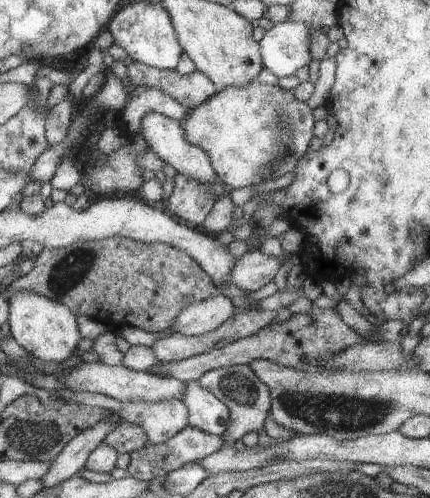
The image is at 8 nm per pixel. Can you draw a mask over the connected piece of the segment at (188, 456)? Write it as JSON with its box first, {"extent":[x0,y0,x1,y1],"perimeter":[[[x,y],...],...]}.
{"extent":[127,426,224,482],"perimeter":[[[187,426],[166,442],[152,443],[148,441],[144,448],[132,452],[132,454],[130,454],[130,463],[127,471],[132,478],[136,478],[136,480],[140,480],[140,482],[163,479],[167,474],[179,469],[186,463],[196,464],[197,461],[201,461],[205,456],[214,454],[214,452],[220,450],[222,446],[224,446],[224,438],[220,438],[220,435],[212,436],[212,434],[208,434],[208,432],[200,430],[200,428]]]}

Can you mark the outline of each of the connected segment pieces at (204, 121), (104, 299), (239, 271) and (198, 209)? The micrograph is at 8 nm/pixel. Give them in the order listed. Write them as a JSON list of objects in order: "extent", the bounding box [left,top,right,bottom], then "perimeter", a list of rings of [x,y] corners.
[{"extent":[178,80,316,190],"perimeter":[[[258,80],[215,92],[178,122],[183,124],[186,142],[202,148],[210,156],[219,182],[234,190],[293,172],[316,135],[313,110],[307,102],[299,101],[292,89]]]},{"extent":[3,235,219,332],"perimeter":[[[116,235],[97,241],[80,241],[64,248],[44,247],[34,259],[31,272],[7,282],[8,288],[3,292],[4,297],[8,299],[16,292],[44,295],[50,300],[64,303],[77,317],[84,314],[96,322],[106,320],[110,324],[114,312],[114,324],[119,331],[122,324],[130,322],[133,330],[140,328],[146,332],[160,332],[170,328],[172,320],[188,304],[208,300],[219,293],[216,283],[198,262],[168,243],[145,243]]]},{"extent":[226,248,283,291],"perimeter":[[[259,248],[238,257],[232,266],[226,284],[234,284],[242,290],[255,291],[272,282],[283,261],[276,256],[268,256]]]},{"extent":[162,172,217,228],"perimeter":[[[176,172],[173,190],[162,207],[178,220],[192,227],[201,228],[216,201],[217,195],[210,182],[190,180],[184,174]]]}]

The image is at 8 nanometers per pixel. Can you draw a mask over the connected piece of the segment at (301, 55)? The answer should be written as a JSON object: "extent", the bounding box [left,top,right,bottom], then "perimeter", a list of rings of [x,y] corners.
{"extent":[259,22,312,78],"perimeter":[[[304,22],[273,25],[259,42],[263,66],[278,78],[295,75],[312,60],[310,36],[310,26]]]}

